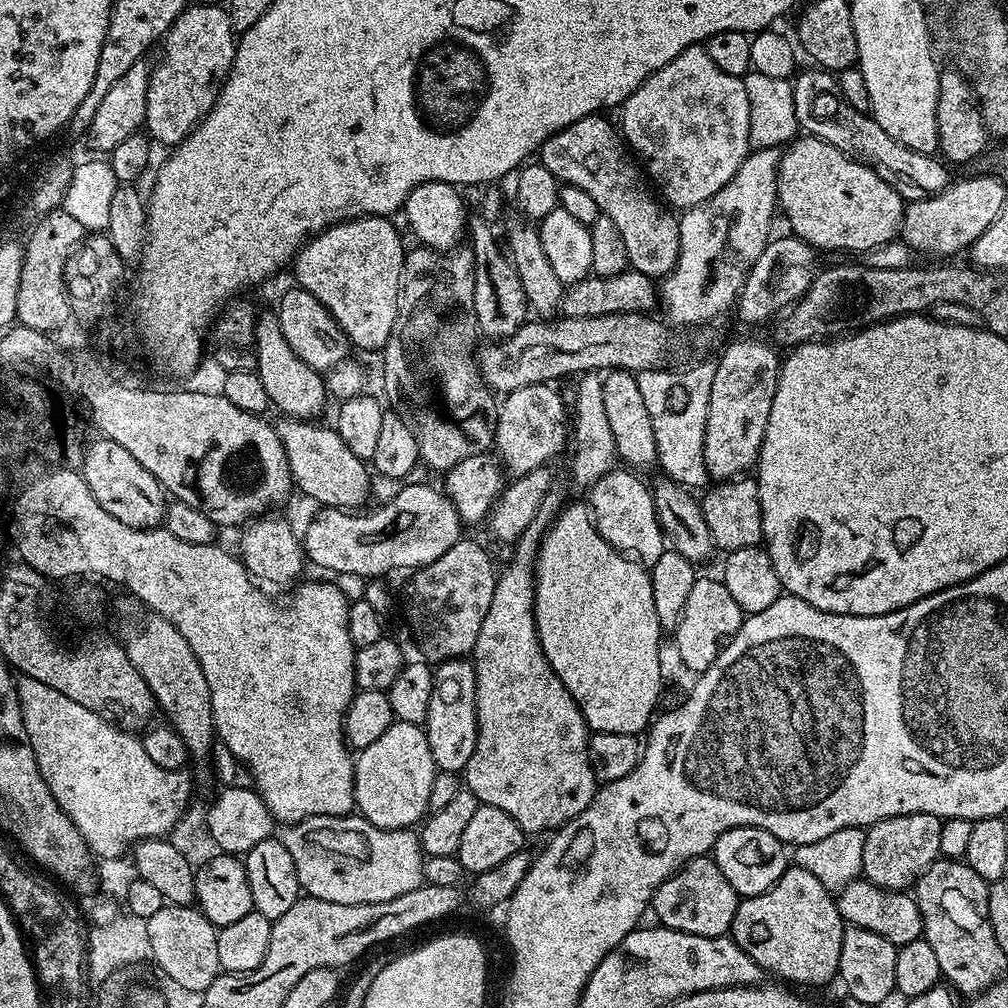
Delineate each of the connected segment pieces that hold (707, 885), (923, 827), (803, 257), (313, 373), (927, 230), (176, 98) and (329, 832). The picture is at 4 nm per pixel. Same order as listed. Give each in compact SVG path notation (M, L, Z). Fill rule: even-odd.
M711 855L699 856L682 865L673 876L653 892L651 911L661 925L679 932L689 932L699 936L727 936L731 933L736 908L741 897L737 896L734 886L726 882L726 874L722 874Z
M921 812L898 814L890 818L882 818L877 824L868 825L864 834L866 846L862 846L863 879L870 881L871 884L877 884L879 888L890 892L903 892L911 889L915 885L916 879L940 856L938 841L941 835L941 817L934 814L922 814Z
M785 234L781 240L769 239L758 259L751 261L752 273L745 275L738 293L738 312L744 320L764 320L771 312L779 313L796 303L816 277L817 249L797 236Z
M261 311L257 315L255 352L254 371L262 378L262 386L266 386L269 405L293 420L315 421L319 417L316 415L323 410L324 403L329 403L328 387L324 384L321 373L306 366L306 362L302 362L302 358L298 358L298 354L290 350L290 342L286 342L282 334L280 317L275 311Z
M970 176L960 178L960 181L949 183L942 192L935 196L928 196L925 200L913 200L905 207L904 221L899 230L903 243L912 249L913 253L925 252L928 256L952 256L955 252L971 249L972 243L998 218L1002 206L1006 202L1006 185L993 176Z
M196 2L189 3L188 7L185 8L181 16L168 27L167 32L162 37L162 45L164 44L164 53L160 56L160 61L154 64L154 67L149 71L148 74L148 89L146 90L146 114L144 115L143 127L148 132L147 135L151 137L153 141L157 140L160 144L168 144L167 146L175 146L200 123L201 120L207 116L208 112L214 106L217 96L220 95L220 83L224 77L228 75L228 71L232 69L232 63L236 57L236 46L238 43L237 33L234 31L232 26L232 19L228 17L227 7L221 6L220 8L216 4L196 4Z
M359 814L347 816L311 816L283 829L282 839L290 858L294 858L294 870L298 874L301 889L313 900L338 902L339 904L377 904L390 902L402 894L410 894L425 883L425 869L416 868L416 852L421 851L420 838L412 830L379 828Z

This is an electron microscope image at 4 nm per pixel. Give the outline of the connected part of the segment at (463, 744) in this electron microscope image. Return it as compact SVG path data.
M468 658L446 660L434 668L436 685L430 694L430 710L422 725L430 742L430 754L442 772L463 773L476 745L476 670Z

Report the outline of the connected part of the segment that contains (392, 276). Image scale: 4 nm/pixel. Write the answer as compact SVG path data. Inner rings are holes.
M360 217L357 220L344 221L341 224L331 225L326 228L319 236L313 237L304 248L298 252L294 258L294 265L292 270L296 272L295 280L297 285L307 290L308 293L314 294L316 298L324 306L333 318L338 322L339 326L345 334L347 334L349 341L356 347L366 348L368 350L380 350L389 338L389 334L393 330L395 324L395 318L398 315L400 294L401 294L401 282L402 282L402 268L404 264L404 257L406 255L406 245L404 246L402 238L399 232L394 228L393 221L390 221L387 217Z

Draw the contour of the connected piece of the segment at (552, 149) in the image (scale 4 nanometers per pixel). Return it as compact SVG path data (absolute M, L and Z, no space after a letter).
M601 115L584 116L578 122L572 123L562 131L548 137L538 149L539 163L561 183L578 186L593 198L601 213L610 217L615 226L621 231L625 241L628 263L636 272L646 273L653 280L661 279L672 272L680 257L680 225L677 217L655 196L649 183L631 156L627 145L623 142L619 131Z

